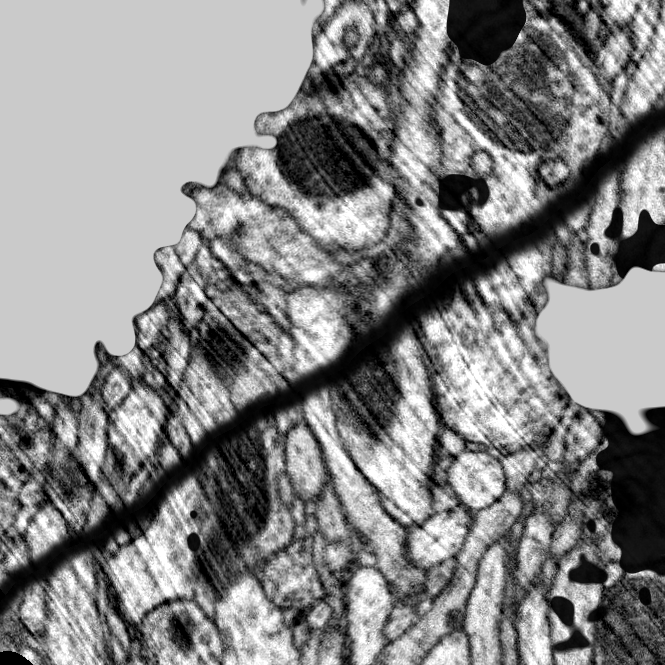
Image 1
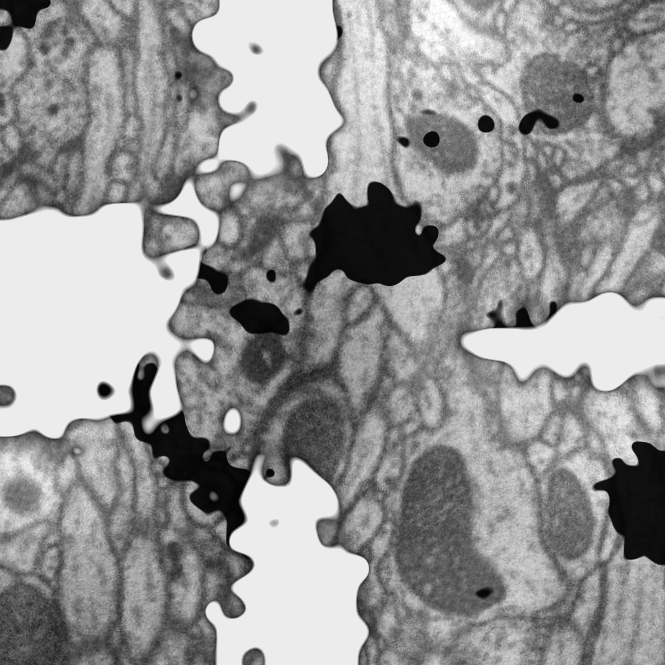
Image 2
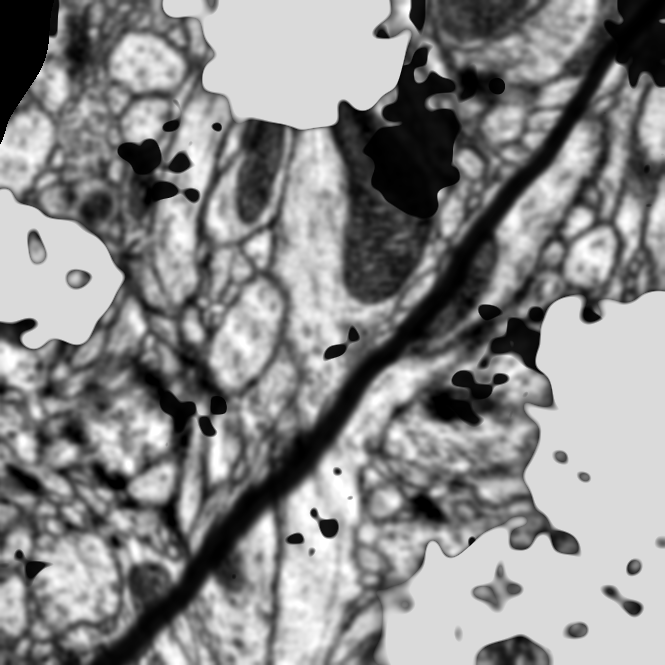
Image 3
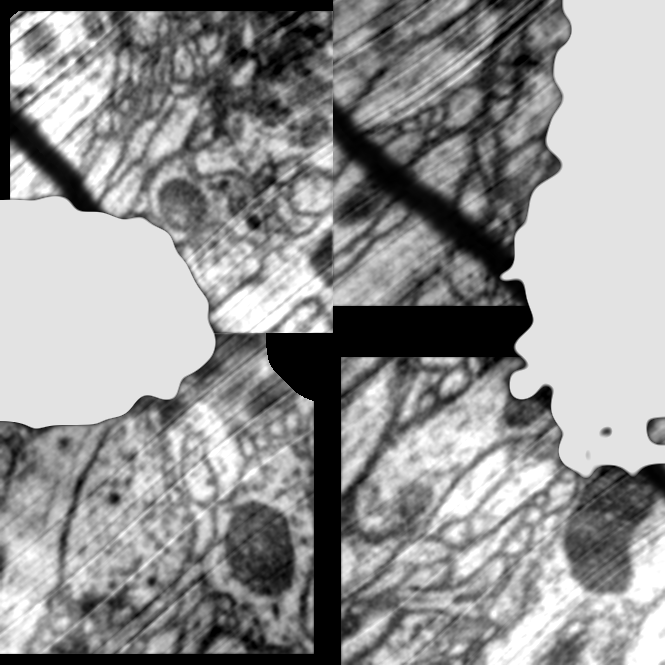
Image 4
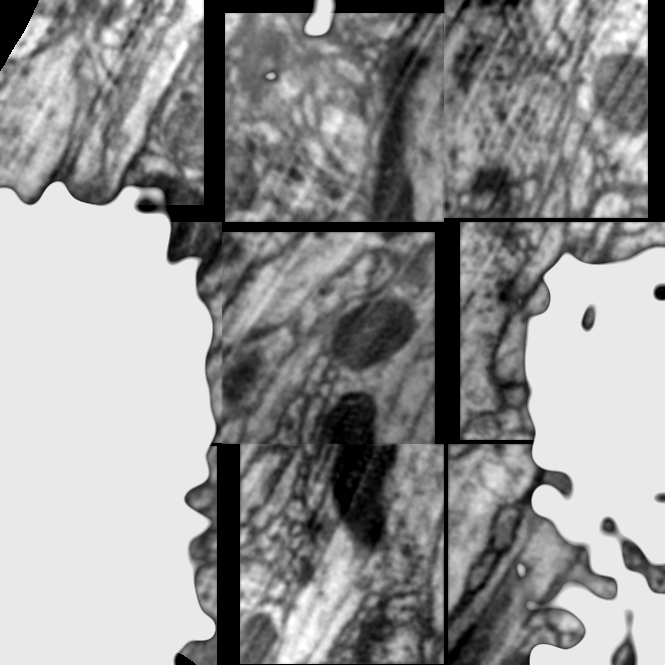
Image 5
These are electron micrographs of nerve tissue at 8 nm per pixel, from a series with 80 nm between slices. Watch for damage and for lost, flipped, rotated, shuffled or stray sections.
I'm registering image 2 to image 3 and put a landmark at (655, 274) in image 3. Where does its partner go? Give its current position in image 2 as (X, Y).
(140, 491)

